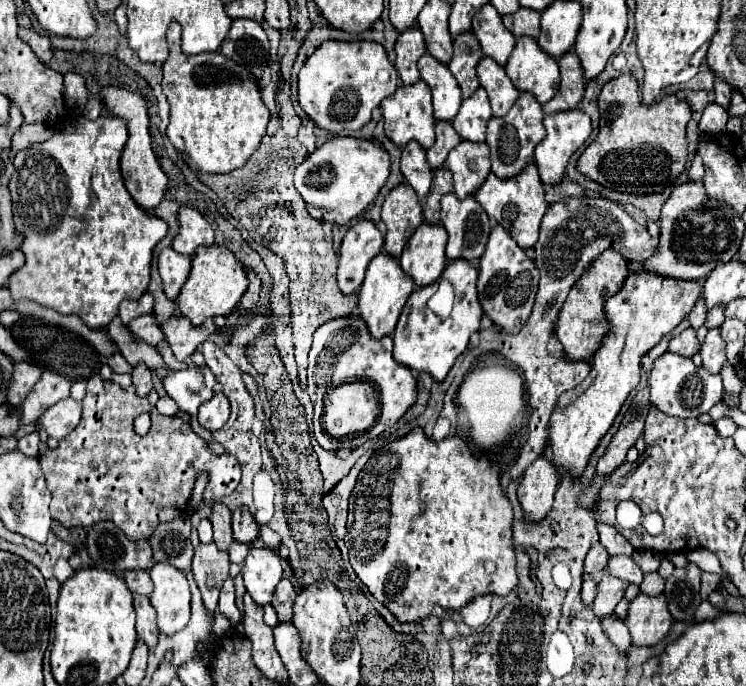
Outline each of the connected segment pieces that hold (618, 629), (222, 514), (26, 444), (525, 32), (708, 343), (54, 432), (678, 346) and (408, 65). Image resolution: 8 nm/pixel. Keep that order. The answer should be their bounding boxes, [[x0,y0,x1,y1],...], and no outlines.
[[601,613,631,651],[209,503,233,551],[17,433,39,457],[503,9,541,39],[699,329,725,373],[39,397,81,439],[669,327,699,357],[395,27,425,85]]

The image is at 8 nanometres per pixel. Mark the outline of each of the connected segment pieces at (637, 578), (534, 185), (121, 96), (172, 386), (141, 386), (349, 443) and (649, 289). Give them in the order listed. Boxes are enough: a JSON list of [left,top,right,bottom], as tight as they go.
[[605,557,643,585],[475,165,547,249],[103,87,167,211],[163,367,215,417],[131,365,153,397],[307,317,417,451],[549,271,701,481]]

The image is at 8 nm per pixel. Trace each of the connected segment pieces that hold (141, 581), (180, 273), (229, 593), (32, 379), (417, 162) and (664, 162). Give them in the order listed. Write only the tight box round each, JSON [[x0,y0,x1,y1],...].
[[125,569,153,595],[157,247,191,301],[219,577,241,627],[7,361,43,407],[401,141,433,199],[577,75,691,195]]

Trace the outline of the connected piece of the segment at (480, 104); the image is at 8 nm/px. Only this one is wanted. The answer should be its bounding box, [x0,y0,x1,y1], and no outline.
[451,87,491,143]

